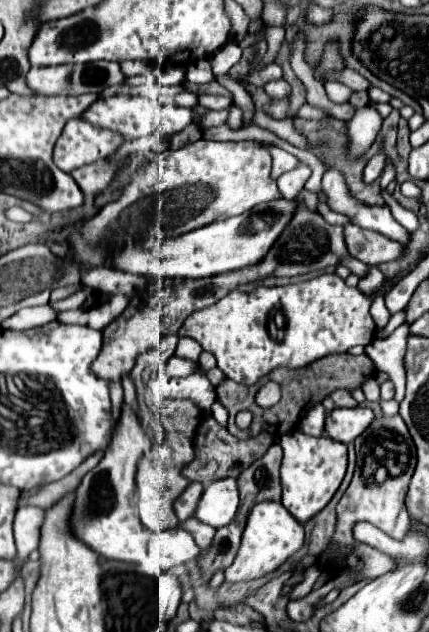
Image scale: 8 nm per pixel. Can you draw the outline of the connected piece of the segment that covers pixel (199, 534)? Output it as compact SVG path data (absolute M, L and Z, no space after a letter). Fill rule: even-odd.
M187 518L185 522L179 522L179 526L193 534L193 538L195 538L195 542L197 542L197 546L199 546L201 552L205 552L211 546L213 536L215 536L215 530L211 526L203 524L203 522L197 522L195 518Z

